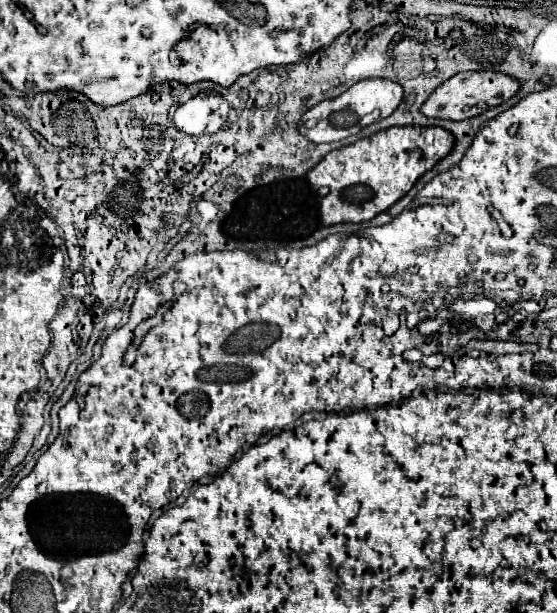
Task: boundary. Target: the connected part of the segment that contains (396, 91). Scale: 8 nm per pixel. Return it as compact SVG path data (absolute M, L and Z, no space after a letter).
M370 78L370 80L362 80L358 84L354 84L352 88L348 88L344 94L332 98L332 100L324 100L320 104L316 104L314 108L306 110L302 114L302 120L298 124L298 132L308 138L310 142L334 142L334 140L342 140L348 138L352 134L360 132L360 118L380 110L380 120L390 116L398 104L402 102L402 86L398 86L396 82L390 80L382 80L382 78Z

